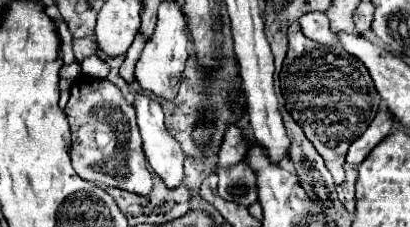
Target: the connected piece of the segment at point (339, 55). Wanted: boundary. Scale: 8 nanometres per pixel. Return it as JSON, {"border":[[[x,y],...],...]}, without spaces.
{"border":[[[297,21],[289,27],[287,39],[289,49],[279,73],[287,111],[303,127],[307,139],[315,145],[315,149],[319,149],[319,155],[325,159],[327,169],[339,185],[345,181],[343,163],[347,149],[351,141],[355,141],[355,137],[359,137],[359,133],[367,129],[371,117],[375,117],[375,113],[379,111],[381,97],[375,91],[373,79],[365,65],[357,57],[349,55],[345,49],[311,43],[301,33]]]}

